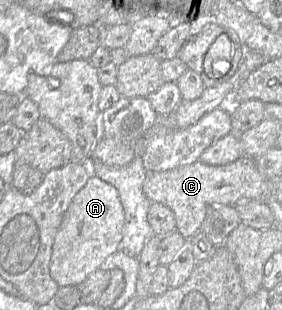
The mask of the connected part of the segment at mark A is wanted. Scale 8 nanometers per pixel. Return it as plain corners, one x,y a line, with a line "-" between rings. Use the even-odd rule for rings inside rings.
91,174
85,186
70,203
55,236
50,260
50,274
59,287
80,286
97,269
107,266
111,256
121,249
124,209
117,188

